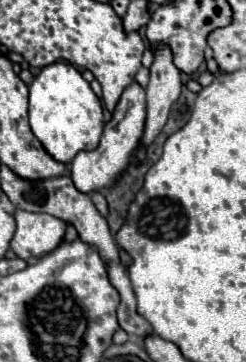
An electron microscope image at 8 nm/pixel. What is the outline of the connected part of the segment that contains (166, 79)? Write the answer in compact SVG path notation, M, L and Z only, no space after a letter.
M164 43L154 49L154 63L150 67L150 83L146 87L148 117L142 137L142 145L150 145L154 137L162 131L172 103L180 97L182 73L174 67L172 51Z

